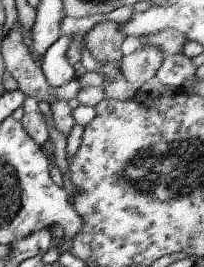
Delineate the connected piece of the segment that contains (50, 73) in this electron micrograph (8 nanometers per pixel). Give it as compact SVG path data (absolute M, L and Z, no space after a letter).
M62 35L43 53L39 69L43 72L49 87L72 86L73 67L67 63L66 58L69 42L69 36Z

